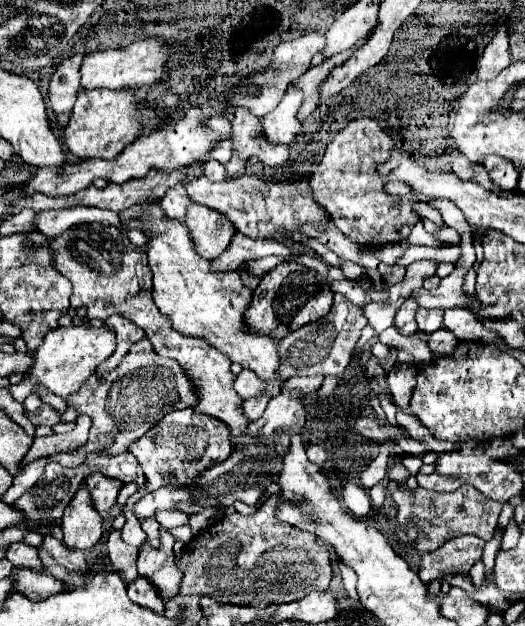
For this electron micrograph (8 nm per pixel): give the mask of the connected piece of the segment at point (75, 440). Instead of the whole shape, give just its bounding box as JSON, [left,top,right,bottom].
[24,416,90,466]

